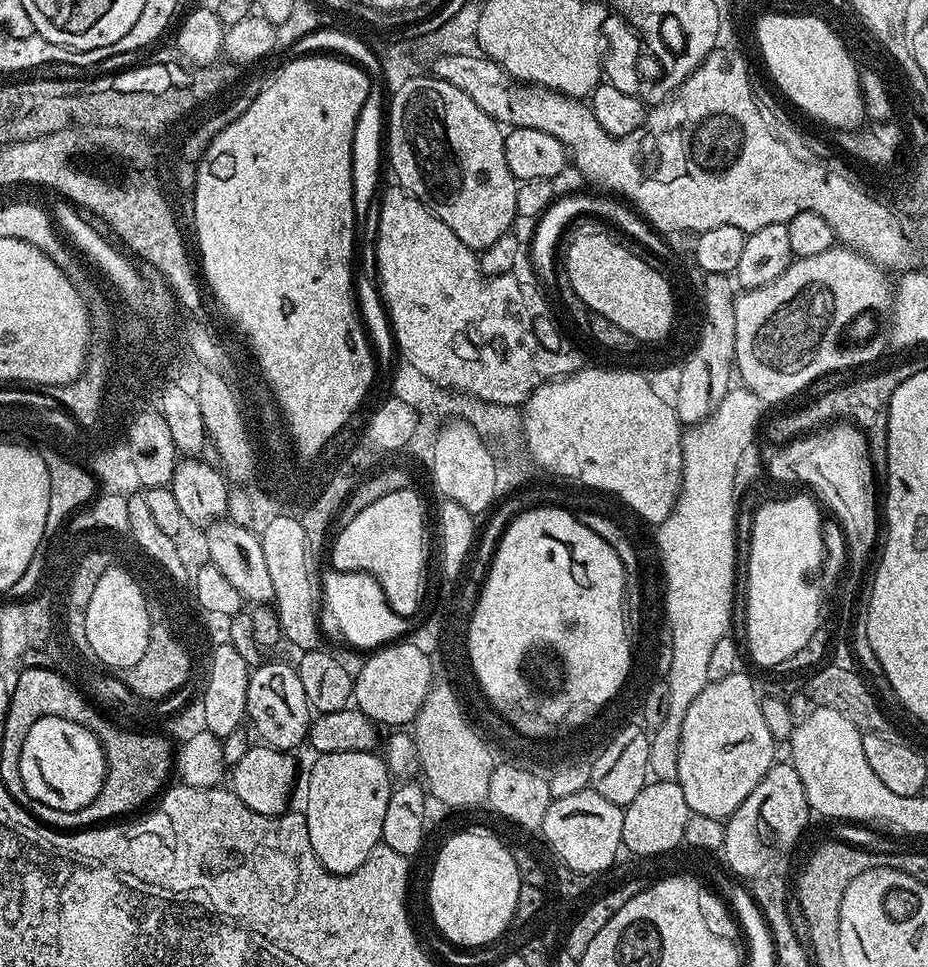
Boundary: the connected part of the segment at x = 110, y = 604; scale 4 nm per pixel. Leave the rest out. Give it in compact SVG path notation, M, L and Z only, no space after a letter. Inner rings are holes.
M108 572L100 580L99 588L96 588L95 596L90 598L86 609L86 635L93 655L108 670L133 667L146 653L151 633L148 603L140 599L136 585L123 572Z

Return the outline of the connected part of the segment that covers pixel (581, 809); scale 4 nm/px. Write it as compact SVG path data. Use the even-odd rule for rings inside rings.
M585 790L566 798L553 800L546 810L542 835L549 844L551 855L561 860L574 872L595 874L604 872L622 852L622 822L624 809L614 802L606 802L602 794Z

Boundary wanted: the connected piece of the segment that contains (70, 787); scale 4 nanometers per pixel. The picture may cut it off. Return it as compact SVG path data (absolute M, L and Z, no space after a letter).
M38 718L22 742L22 782L32 800L55 810L83 813L102 789L105 762L101 737L88 725L78 726L66 718Z

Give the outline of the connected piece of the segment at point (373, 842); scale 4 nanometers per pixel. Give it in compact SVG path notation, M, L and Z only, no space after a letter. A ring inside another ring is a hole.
M375 751L319 754L308 772L308 793L304 796L302 811L310 834L310 846L327 872L345 876L358 870L358 866L362 866L382 842L382 822L386 819L394 777L388 770L385 757L376 755Z

